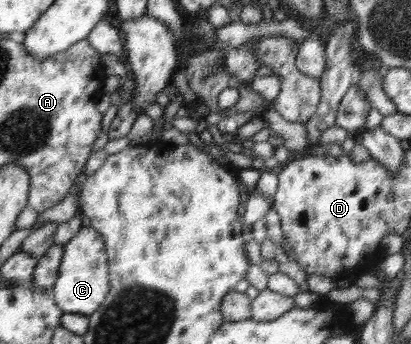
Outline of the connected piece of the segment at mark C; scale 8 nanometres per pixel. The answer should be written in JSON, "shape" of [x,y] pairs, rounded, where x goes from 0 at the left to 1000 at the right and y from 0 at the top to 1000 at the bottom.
{"shape":[[[221,657],[197,660],[190,680],[153,715],[153,747],[146,762],[141,814],[119,843],[136,887],[153,907],[217,919],[258,869],[263,855],[265,776],[253,695]]]}

